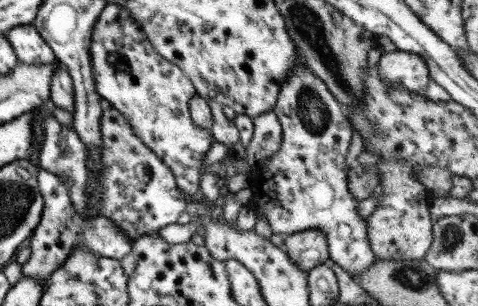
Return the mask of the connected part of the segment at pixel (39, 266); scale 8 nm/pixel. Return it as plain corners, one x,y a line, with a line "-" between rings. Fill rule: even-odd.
37,167
37,188
43,199
43,208
39,222
25,243
30,248
26,263
20,265
20,275
24,279
40,282
44,290
48,277
64,265
72,246
86,246
93,254
120,260
131,251
131,240
108,218
96,215
88,218
79,216
68,197
67,183
59,175
52,175
43,168

